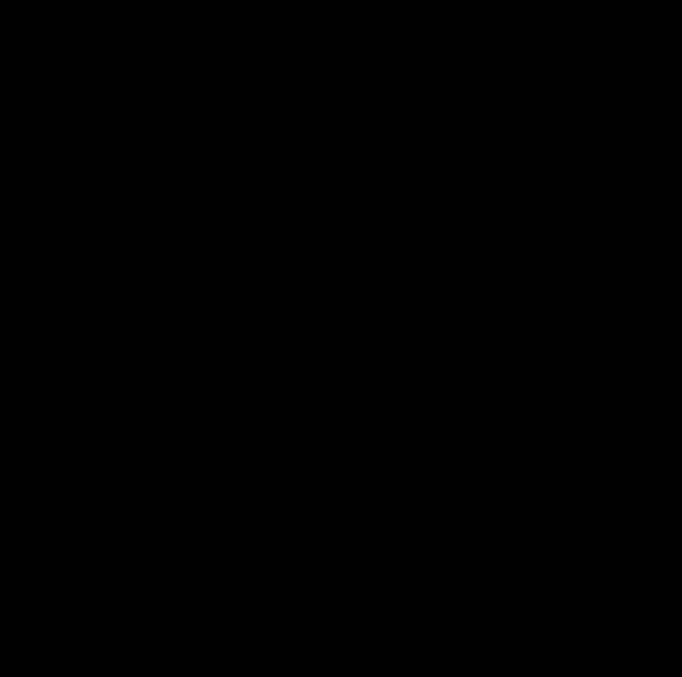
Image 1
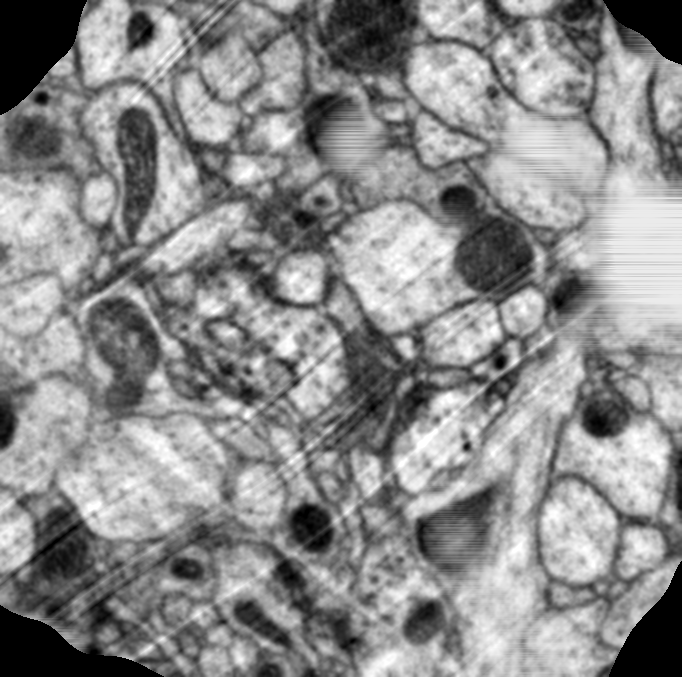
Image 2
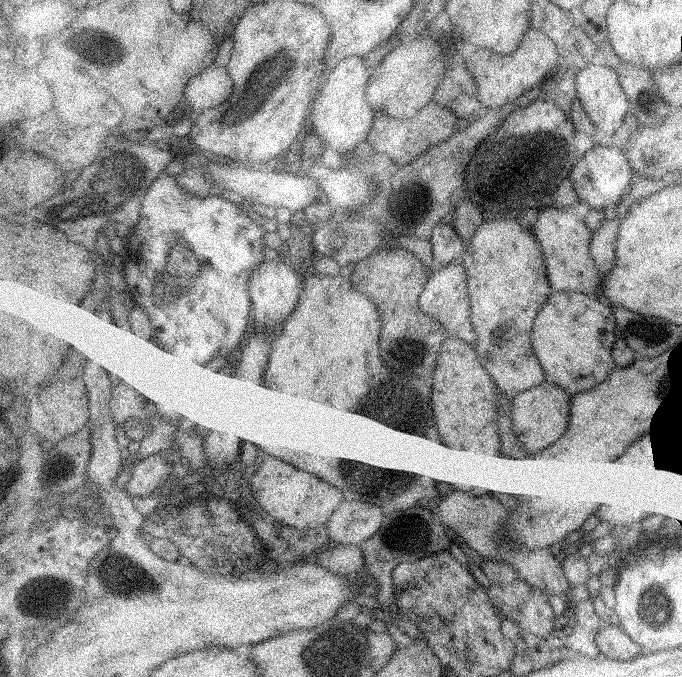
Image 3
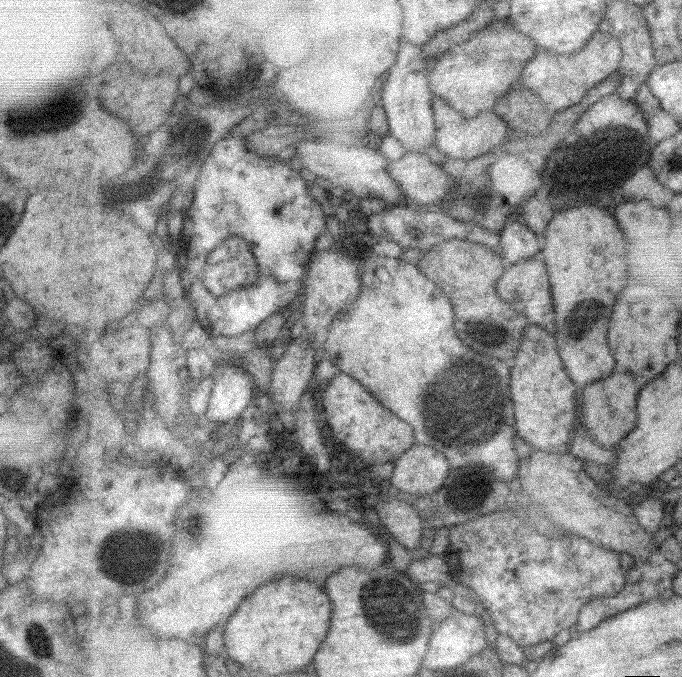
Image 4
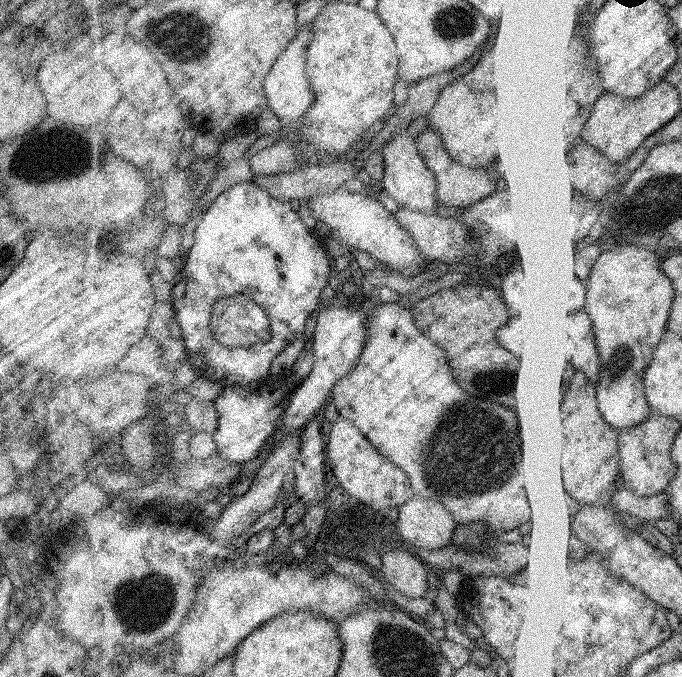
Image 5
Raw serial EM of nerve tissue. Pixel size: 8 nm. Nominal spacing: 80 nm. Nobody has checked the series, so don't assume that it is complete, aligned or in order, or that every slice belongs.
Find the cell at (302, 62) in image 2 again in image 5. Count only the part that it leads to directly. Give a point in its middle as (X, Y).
(460, 186)

